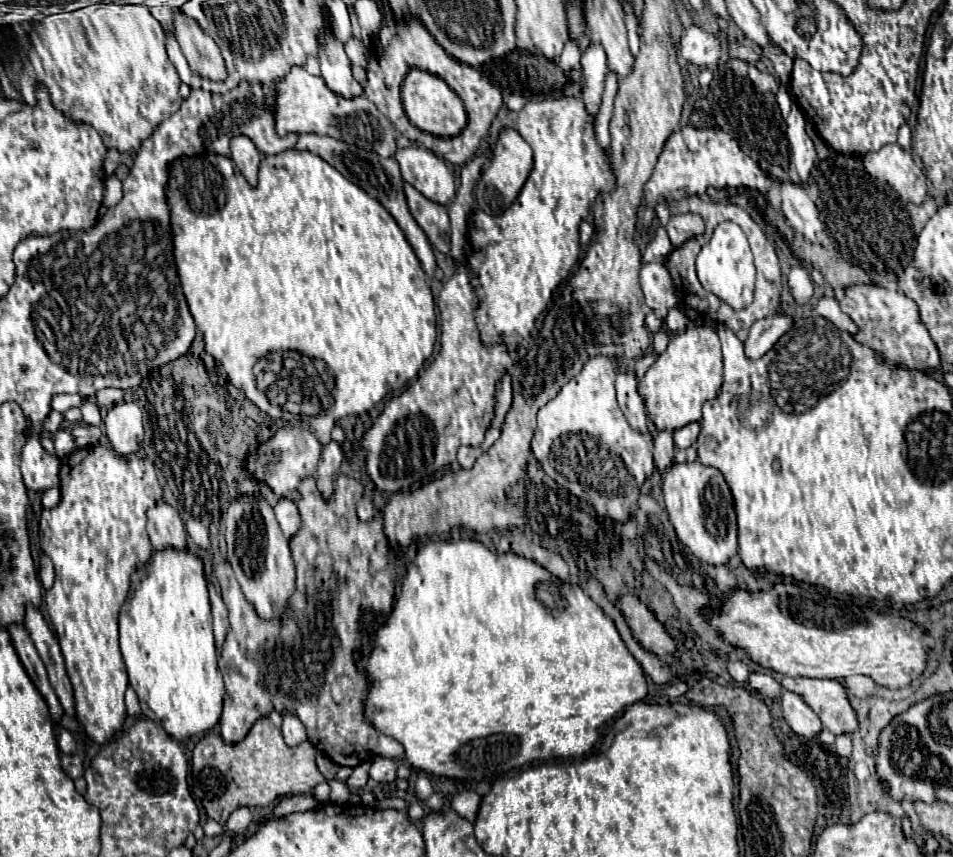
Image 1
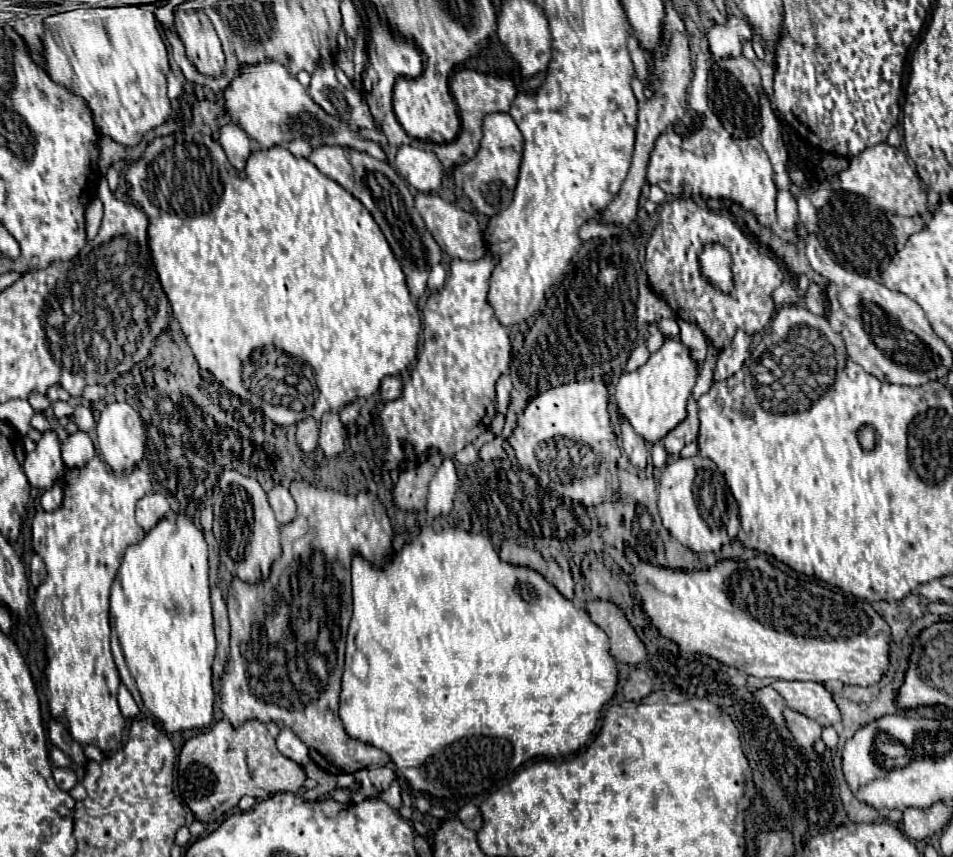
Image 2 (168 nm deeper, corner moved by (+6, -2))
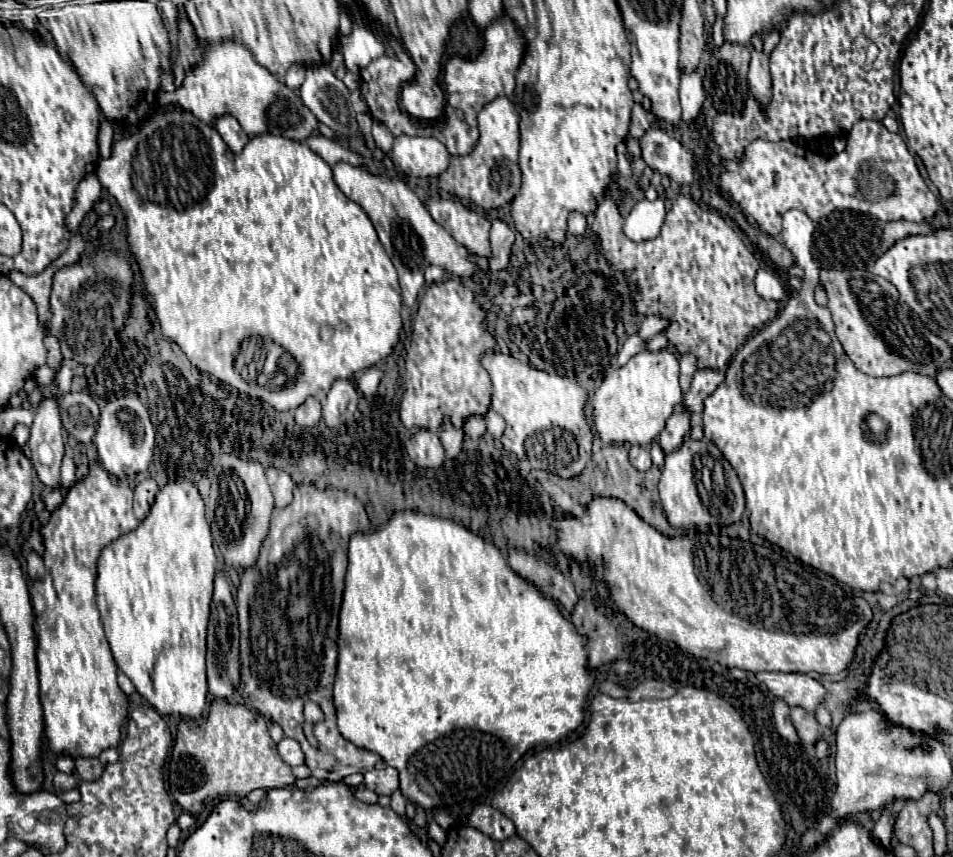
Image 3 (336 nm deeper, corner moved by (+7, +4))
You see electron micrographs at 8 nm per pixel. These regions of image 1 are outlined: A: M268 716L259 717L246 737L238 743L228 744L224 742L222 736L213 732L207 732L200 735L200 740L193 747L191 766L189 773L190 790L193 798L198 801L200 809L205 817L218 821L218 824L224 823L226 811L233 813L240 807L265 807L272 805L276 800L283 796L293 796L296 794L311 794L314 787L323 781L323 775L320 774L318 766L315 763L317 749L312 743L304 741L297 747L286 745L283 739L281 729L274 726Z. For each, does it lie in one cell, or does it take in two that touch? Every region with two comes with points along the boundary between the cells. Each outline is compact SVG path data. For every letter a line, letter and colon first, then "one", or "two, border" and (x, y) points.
A: one

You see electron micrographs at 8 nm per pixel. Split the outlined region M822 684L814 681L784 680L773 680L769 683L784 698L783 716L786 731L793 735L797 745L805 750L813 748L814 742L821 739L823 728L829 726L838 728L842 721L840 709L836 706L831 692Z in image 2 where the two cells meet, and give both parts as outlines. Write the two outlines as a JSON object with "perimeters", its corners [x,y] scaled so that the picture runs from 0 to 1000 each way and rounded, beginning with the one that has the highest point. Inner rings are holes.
{"perimeters":[[[[811,793],[807,799],[823,814],[824,824],[850,837],[863,849],[881,848],[884,837],[873,810],[864,797]]],[[[823,824],[822,835],[824,840],[824,851],[833,859],[836,869],[848,875],[853,873],[854,866],[861,862],[863,852],[860,845],[827,824]]]]}

